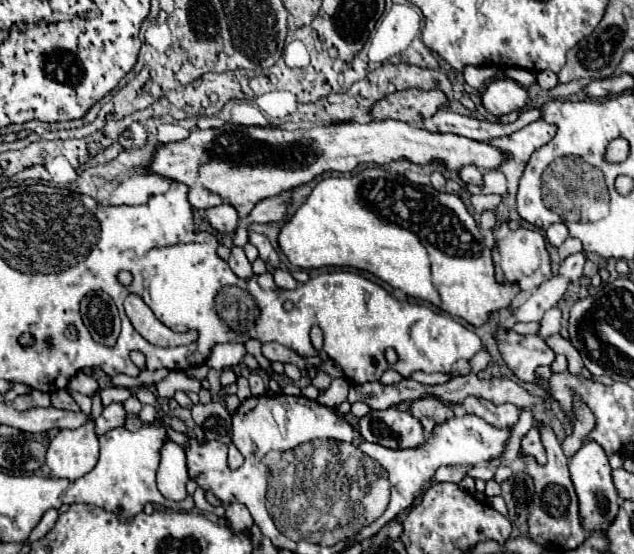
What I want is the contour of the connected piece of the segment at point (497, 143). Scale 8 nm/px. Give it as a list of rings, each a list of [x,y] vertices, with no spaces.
[[[537,120],[527,124],[525,128],[513,132],[511,136],[503,136],[503,138],[495,138],[493,144],[495,148],[511,154],[513,160],[529,160],[529,156],[539,150],[541,146],[545,146],[547,142],[551,142],[557,134],[557,126],[545,120]]]

